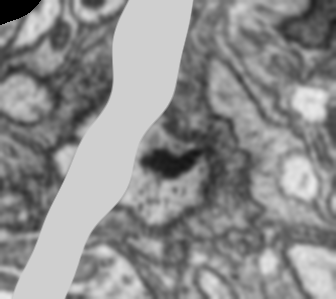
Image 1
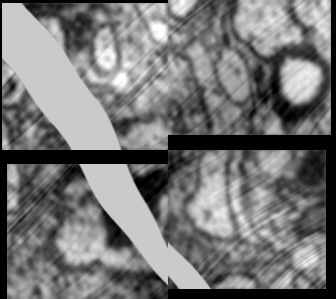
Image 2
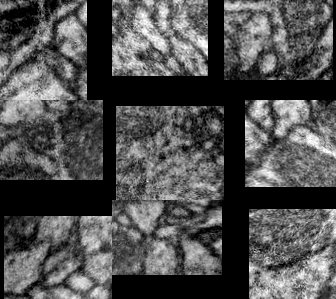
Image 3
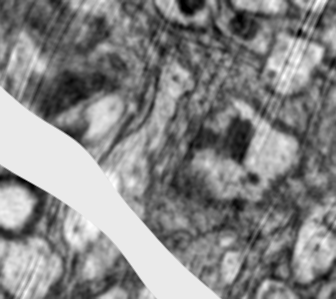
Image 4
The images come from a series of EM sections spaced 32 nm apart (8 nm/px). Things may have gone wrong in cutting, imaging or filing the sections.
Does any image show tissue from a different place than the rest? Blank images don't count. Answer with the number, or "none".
3

